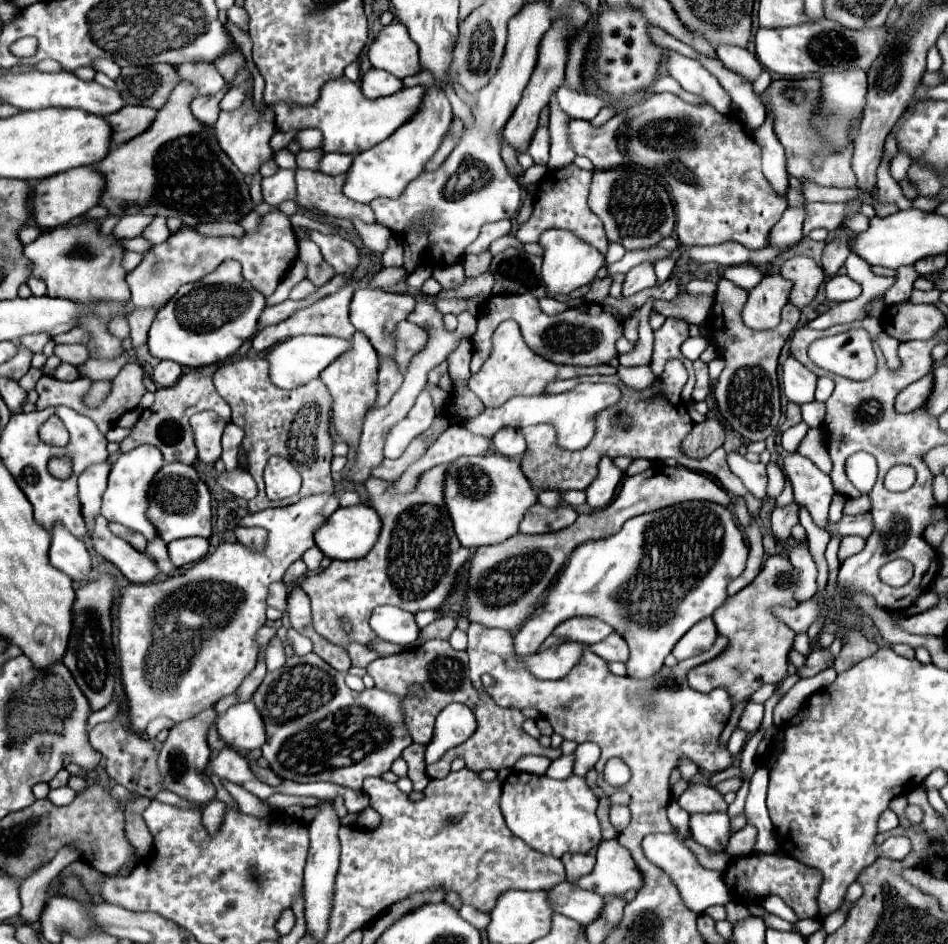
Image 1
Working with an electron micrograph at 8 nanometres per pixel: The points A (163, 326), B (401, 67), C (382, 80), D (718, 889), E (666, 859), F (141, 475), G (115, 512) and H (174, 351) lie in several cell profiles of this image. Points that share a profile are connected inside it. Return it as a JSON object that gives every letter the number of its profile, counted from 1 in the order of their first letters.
{"A":1,"B":2,"C":3,"D":4,"E":4,"F":5,"G":5,"H":1}

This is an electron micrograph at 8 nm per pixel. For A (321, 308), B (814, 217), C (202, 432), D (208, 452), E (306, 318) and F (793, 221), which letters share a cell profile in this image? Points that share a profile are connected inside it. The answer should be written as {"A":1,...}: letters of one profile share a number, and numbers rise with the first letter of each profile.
{"A":1,"B":2,"C":3,"D":3,"E":1,"F":4}

